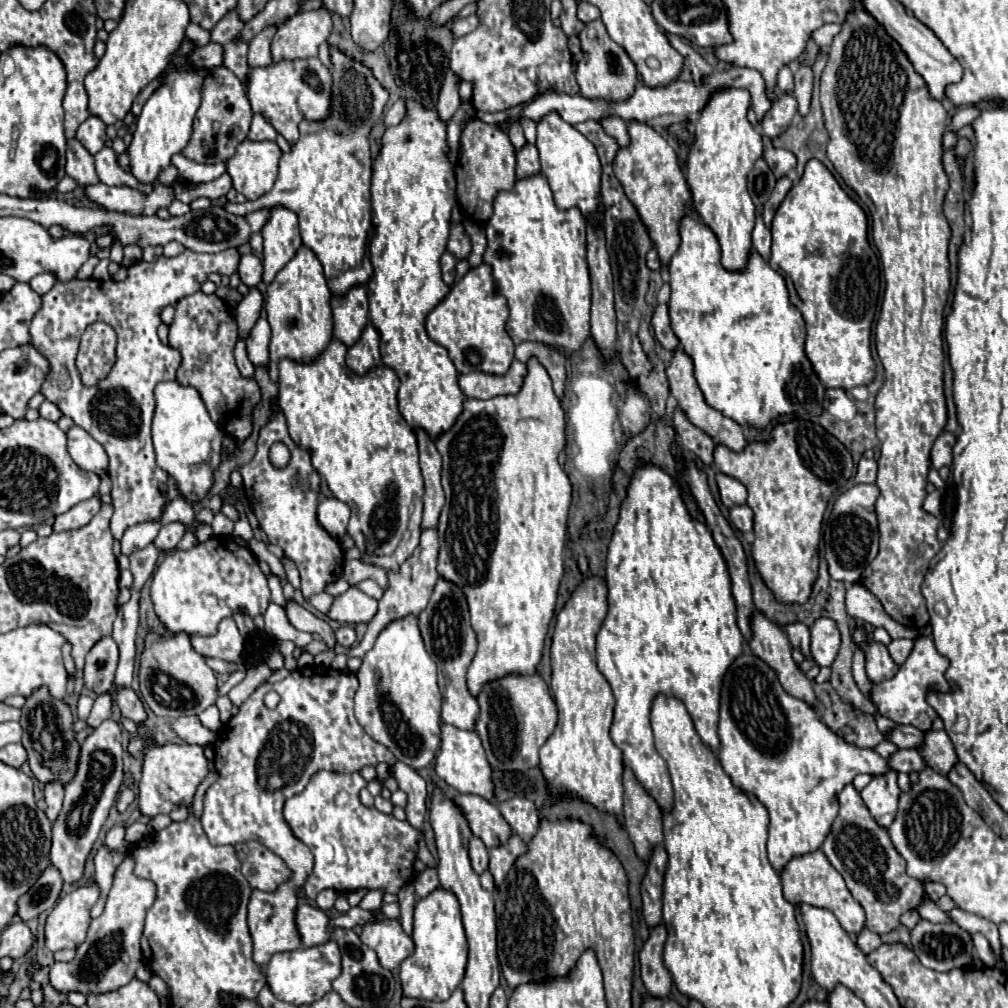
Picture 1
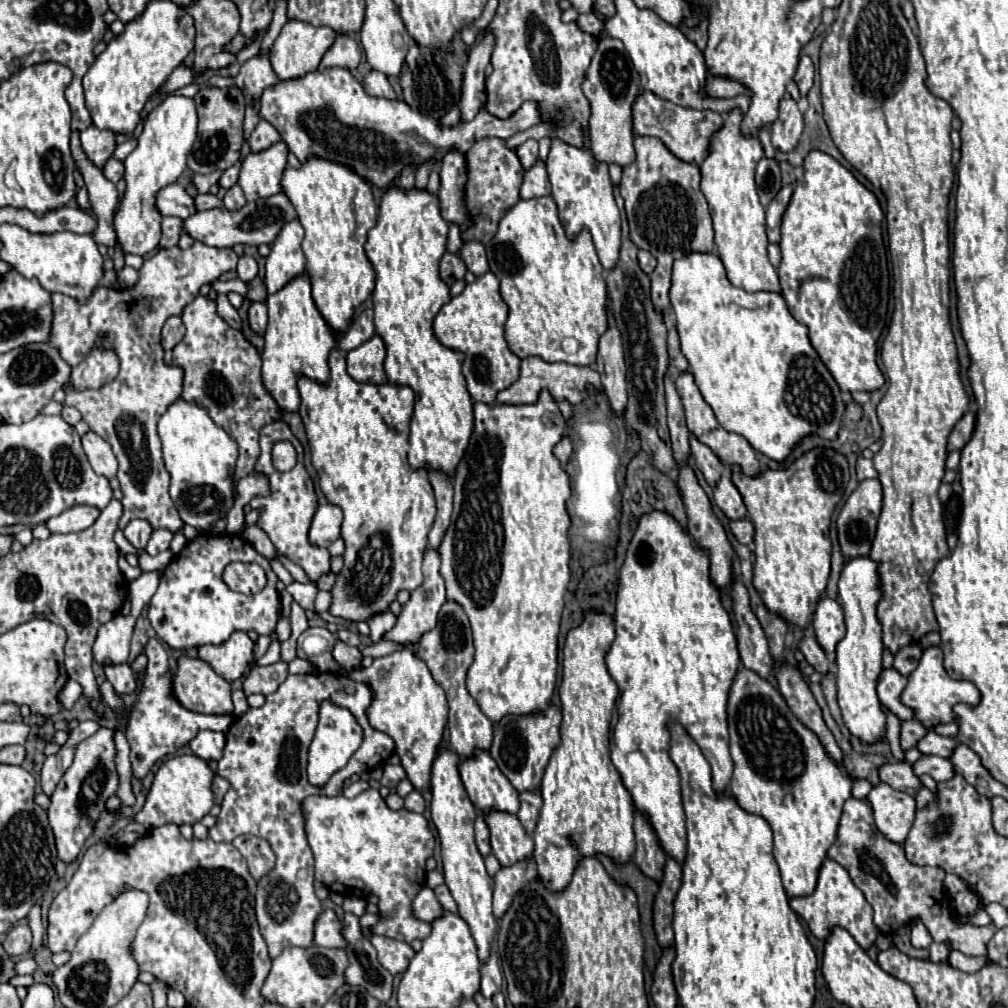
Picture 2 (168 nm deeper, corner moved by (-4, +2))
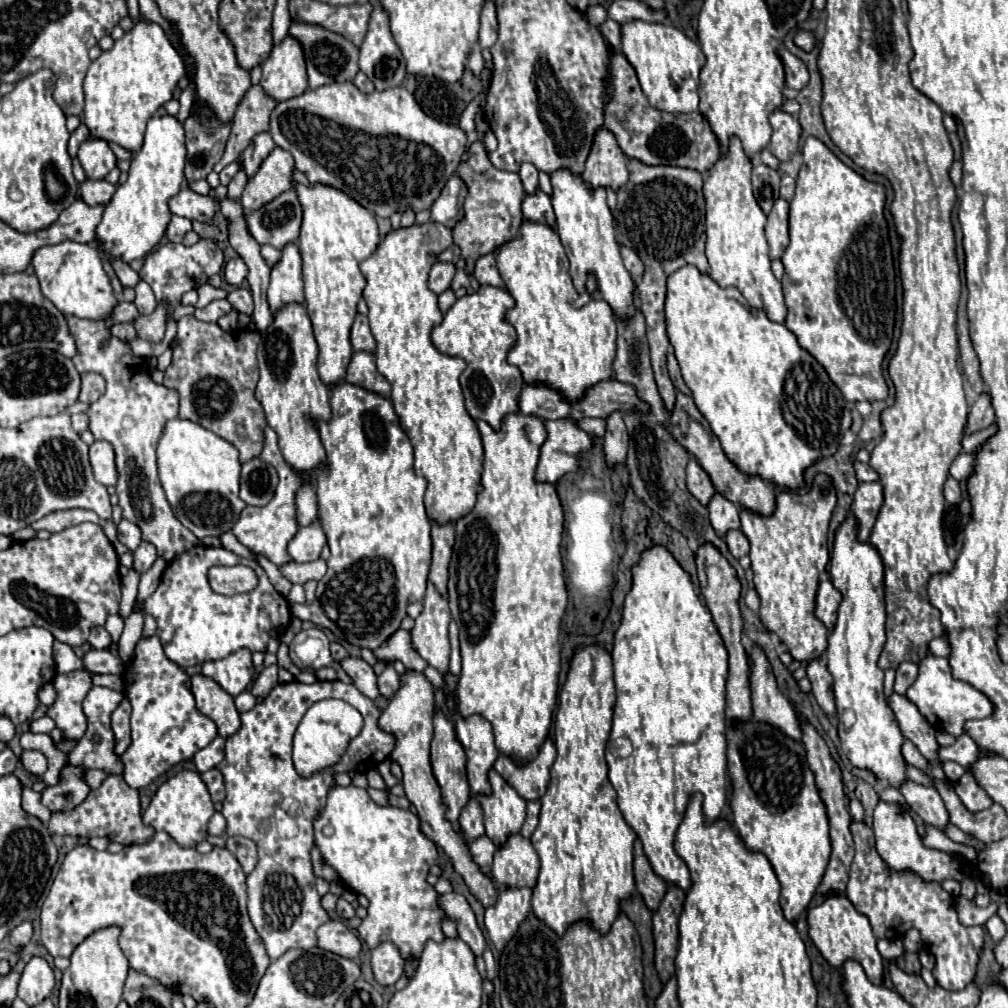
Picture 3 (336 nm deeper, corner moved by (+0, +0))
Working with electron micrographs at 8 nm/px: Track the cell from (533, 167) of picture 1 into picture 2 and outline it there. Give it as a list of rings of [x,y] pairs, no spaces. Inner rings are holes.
[[[538,160],[526,174],[524,182],[520,188],[520,198],[530,200],[530,198],[540,198],[540,196],[550,196],[550,182],[546,174],[546,164]]]

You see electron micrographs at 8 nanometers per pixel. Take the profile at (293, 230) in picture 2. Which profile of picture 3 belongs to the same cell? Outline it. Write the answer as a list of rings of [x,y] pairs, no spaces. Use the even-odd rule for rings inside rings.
[[[288,242],[282,250],[282,258],[272,266],[268,304],[272,312],[290,302],[304,302],[302,292],[302,258],[296,244]]]

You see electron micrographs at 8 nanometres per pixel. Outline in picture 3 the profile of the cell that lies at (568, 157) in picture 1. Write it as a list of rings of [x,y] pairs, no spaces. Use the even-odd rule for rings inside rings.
[[[568,168],[554,170],[550,182],[552,182],[552,206],[556,212],[556,232],[570,260],[570,274],[574,278],[574,286],[580,292],[576,306],[578,308],[584,306],[590,298],[602,298],[612,306],[616,316],[620,318],[632,316],[634,284],[632,278],[628,276],[628,270],[622,264],[620,246],[616,242],[616,232],[614,232],[614,218],[606,204],[606,188],[604,186],[592,188],[590,182],[586,182],[580,174],[574,174]],[[590,270],[596,272],[598,278],[600,288],[596,294],[588,294],[584,290],[586,274]]]

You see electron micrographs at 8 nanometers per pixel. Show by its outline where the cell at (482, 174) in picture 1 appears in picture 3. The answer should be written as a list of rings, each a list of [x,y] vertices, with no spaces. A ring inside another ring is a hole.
[[[482,140],[470,144],[468,160],[462,160],[456,172],[466,182],[468,196],[464,200],[464,218],[452,228],[452,234],[454,234],[454,244],[462,250],[462,256],[466,260],[466,272],[472,274],[476,258],[494,252],[500,244],[518,236],[518,228],[524,220],[520,204],[526,192],[516,172],[498,170],[492,166]]]

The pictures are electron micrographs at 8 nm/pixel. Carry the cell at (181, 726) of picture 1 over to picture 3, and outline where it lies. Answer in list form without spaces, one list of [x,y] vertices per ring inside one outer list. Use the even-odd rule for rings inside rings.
[[[216,736],[206,748],[202,748],[194,754],[194,764],[200,774],[210,768],[216,768],[224,760],[224,744],[226,744],[226,738]]]

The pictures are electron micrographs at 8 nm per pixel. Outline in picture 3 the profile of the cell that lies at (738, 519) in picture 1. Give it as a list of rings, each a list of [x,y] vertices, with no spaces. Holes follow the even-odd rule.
[[[728,530],[726,532],[726,544],[728,544],[728,548],[730,548],[730,552],[732,552],[734,558],[746,556],[748,550],[750,550],[750,542],[744,536],[742,530]]]

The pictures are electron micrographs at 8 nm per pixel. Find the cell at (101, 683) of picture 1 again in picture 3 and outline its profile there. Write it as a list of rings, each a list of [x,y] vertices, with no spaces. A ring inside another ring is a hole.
[[[96,626],[92,628],[90,632],[90,638],[88,638],[88,644],[96,650],[104,650],[104,648],[110,648],[112,646],[112,636],[108,634],[108,630],[104,626]]]

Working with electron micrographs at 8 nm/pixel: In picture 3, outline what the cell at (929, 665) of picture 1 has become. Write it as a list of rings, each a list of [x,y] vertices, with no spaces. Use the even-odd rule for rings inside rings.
[[[928,654],[922,662],[920,662],[920,672],[918,678],[914,680],[914,684],[908,688],[906,692],[908,700],[914,702],[920,710],[920,714],[936,728],[942,732],[948,732],[952,736],[960,736],[964,722],[972,720],[972,718],[988,718],[992,714],[992,702],[978,692],[976,688],[972,688],[966,682],[954,680],[948,668],[948,660],[946,658],[936,658],[932,654]]]

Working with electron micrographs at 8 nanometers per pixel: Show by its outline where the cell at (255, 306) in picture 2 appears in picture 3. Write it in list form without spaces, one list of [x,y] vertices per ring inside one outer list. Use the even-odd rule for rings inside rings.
[[[240,288],[240,290],[232,290],[228,294],[228,302],[240,312],[240,314],[246,314],[246,316],[252,316],[254,312],[254,302],[252,302],[252,294],[246,290],[246,288]]]

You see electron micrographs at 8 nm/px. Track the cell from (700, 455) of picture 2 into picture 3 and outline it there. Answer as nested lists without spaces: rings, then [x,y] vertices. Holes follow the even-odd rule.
[[[690,458],[688,468],[686,468],[686,476],[688,476],[688,478],[686,478],[688,490],[690,490],[702,504],[708,504],[716,490],[714,490],[714,486],[712,486],[710,476],[704,472],[704,468],[698,464],[696,458]]]

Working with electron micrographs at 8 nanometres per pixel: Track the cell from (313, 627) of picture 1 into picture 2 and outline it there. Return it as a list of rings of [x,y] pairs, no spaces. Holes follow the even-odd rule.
[[[336,642],[334,646],[334,658],[336,662],[344,668],[344,670],[358,670],[360,668],[360,662],[362,662],[362,654],[358,648],[352,648],[344,642]]]

